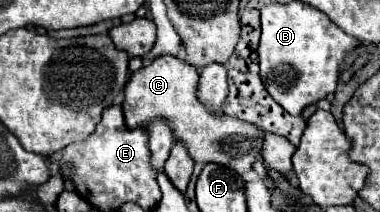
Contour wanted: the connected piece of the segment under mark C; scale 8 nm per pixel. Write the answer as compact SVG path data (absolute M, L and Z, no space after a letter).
M162 56L150 62L148 66L136 70L124 90L124 118L126 128L144 128L156 118L164 120L174 140L184 144L190 158L200 164L216 162L222 166L232 168L238 174L244 174L252 168L252 162L260 156L262 148L262 136L260 128L248 122L242 122L234 116L214 116L208 114L208 110L202 106L202 102L196 96L198 86L198 72L194 66L188 66L186 62L178 60L176 56Z

